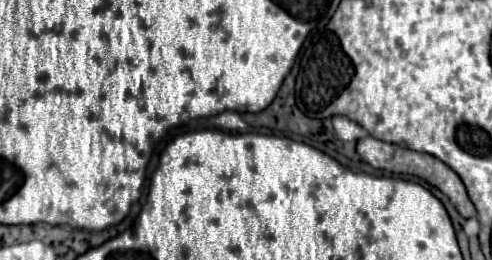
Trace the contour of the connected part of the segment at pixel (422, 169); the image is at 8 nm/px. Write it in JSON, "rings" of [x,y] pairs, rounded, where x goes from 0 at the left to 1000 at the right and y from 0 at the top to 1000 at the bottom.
{"rings":[[[738,527],[726,542],[726,588],[734,596],[734,612],[742,627],[750,627],[754,642],[762,650],[783,650],[783,658],[795,658],[795,665],[819,665],[819,673],[843,673],[868,704],[876,704],[880,719],[888,719],[896,742],[904,742],[917,781],[929,796],[929,812],[941,827],[941,835],[965,835],[965,796],[961,781],[953,773],[949,758],[949,735],[945,735],[945,712],[941,696],[933,688],[933,673],[913,642],[904,635],[896,612],[872,596],[872,588],[848,588],[848,581],[835,581],[827,565],[815,565],[815,558],[799,558],[799,550],[783,550],[783,542],[770,542],[762,527]]]}

